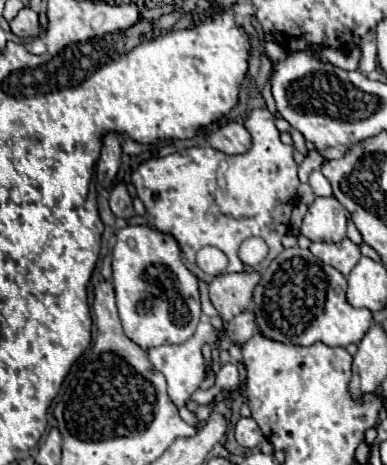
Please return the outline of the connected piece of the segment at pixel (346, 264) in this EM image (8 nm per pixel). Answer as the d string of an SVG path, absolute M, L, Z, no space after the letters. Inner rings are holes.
M343 239L339 243L311 243L309 251L323 263L341 271L345 277L353 271L355 263L359 263L361 259L359 247L349 239Z

